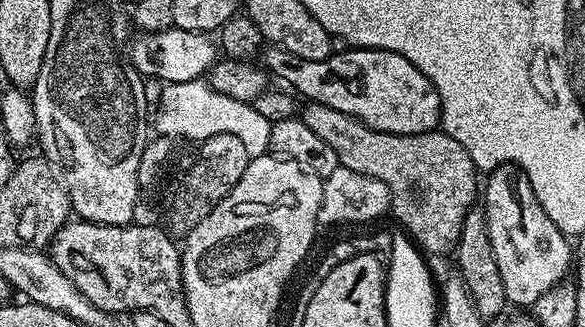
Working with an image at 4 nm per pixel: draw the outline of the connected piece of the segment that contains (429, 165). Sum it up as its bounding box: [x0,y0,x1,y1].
[300,101,479,254]

